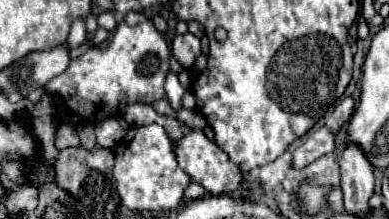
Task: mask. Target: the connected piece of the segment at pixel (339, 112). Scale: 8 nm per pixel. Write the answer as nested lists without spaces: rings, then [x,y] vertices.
[[[353,98],[341,100],[341,102],[335,106],[333,114],[325,120],[325,126],[327,126],[331,132],[337,132],[345,122],[349,122],[349,118],[351,118],[351,114],[353,114],[353,106],[355,106]]]

